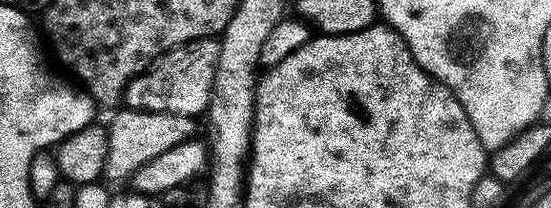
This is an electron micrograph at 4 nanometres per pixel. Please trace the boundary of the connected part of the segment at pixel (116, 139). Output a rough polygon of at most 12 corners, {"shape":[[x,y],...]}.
{"shape":[[123,107],[105,179],[126,180],[195,135],[195,117]]}

